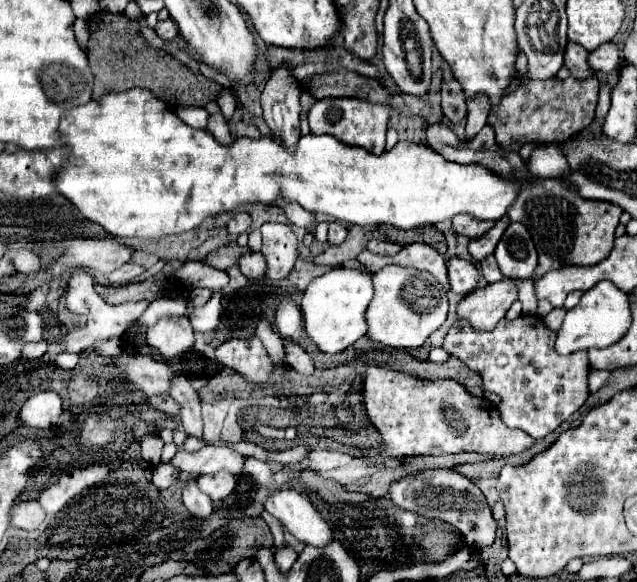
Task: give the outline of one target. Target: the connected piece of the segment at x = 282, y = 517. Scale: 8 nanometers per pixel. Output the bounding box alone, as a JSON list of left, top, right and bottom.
[264,491,334,547]

